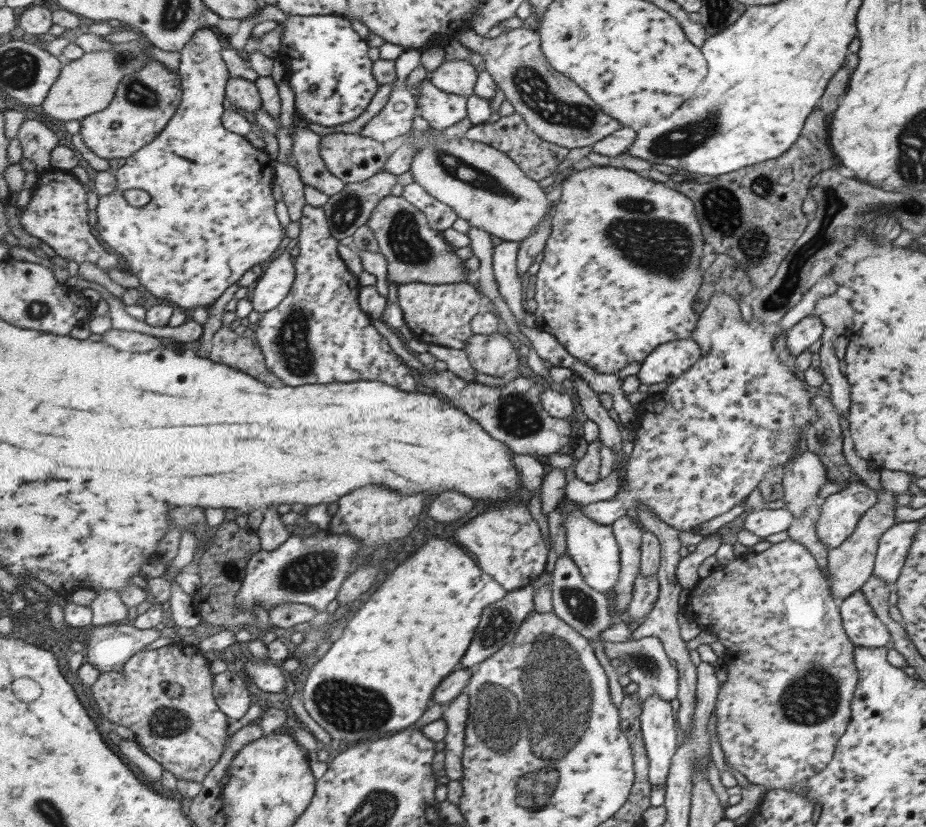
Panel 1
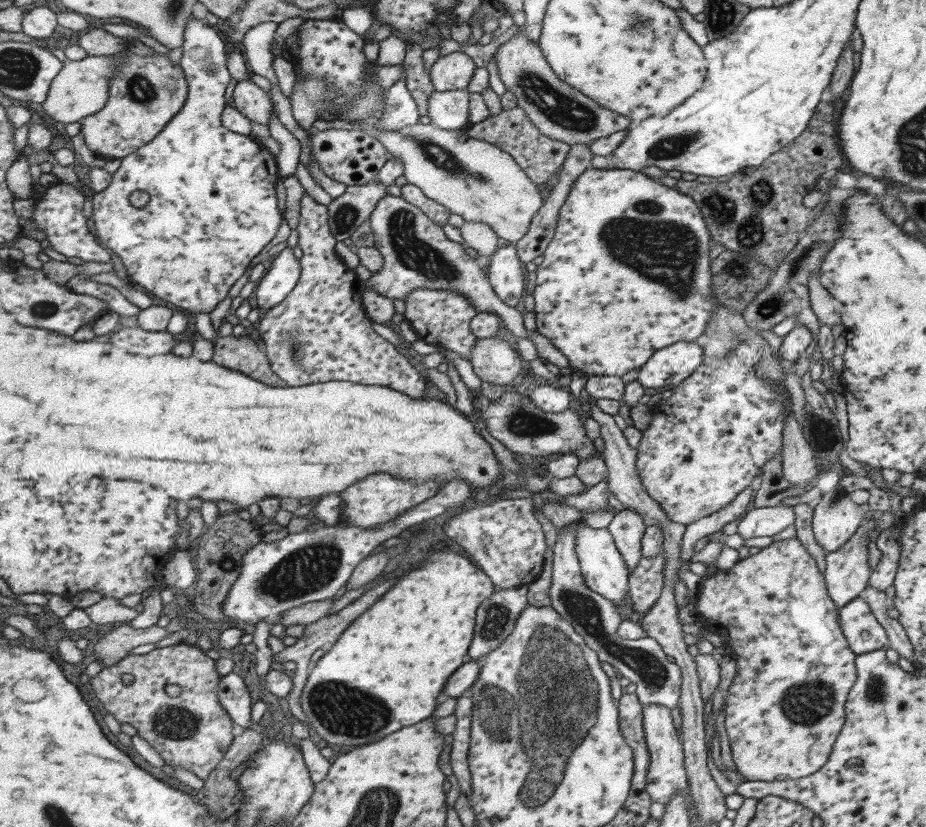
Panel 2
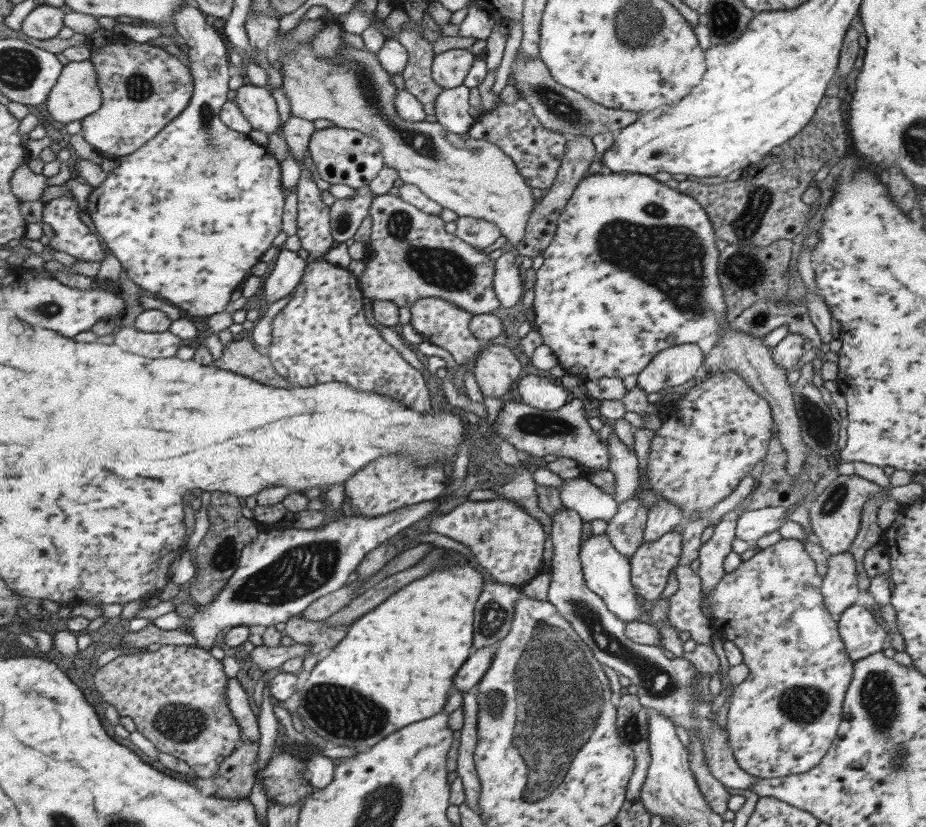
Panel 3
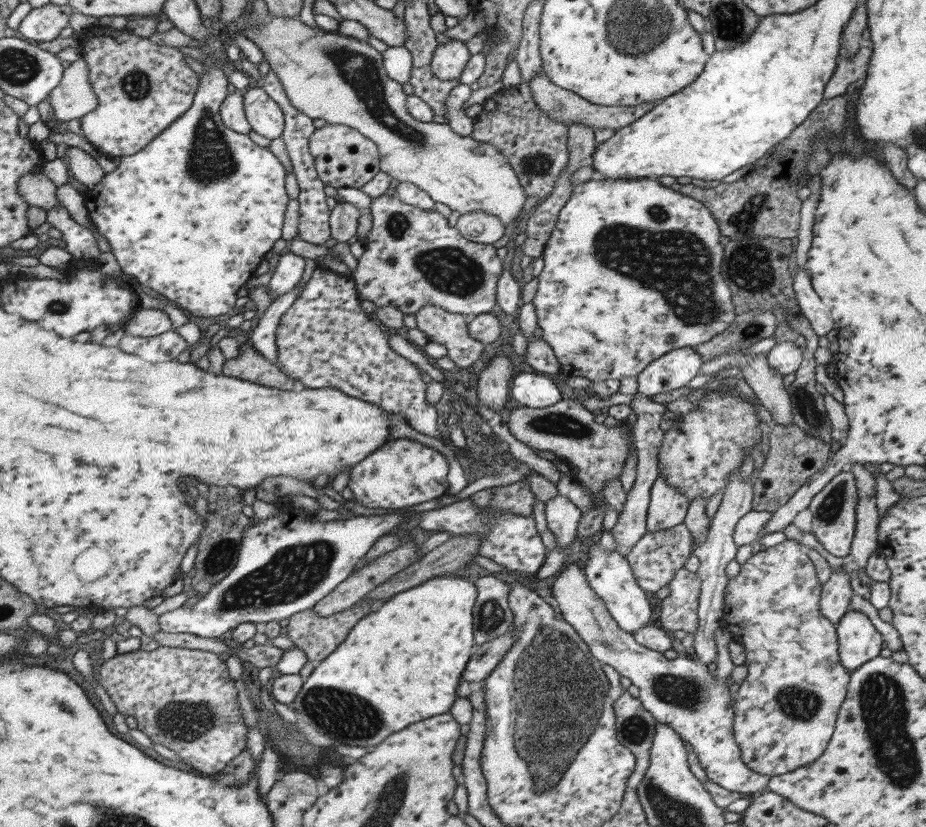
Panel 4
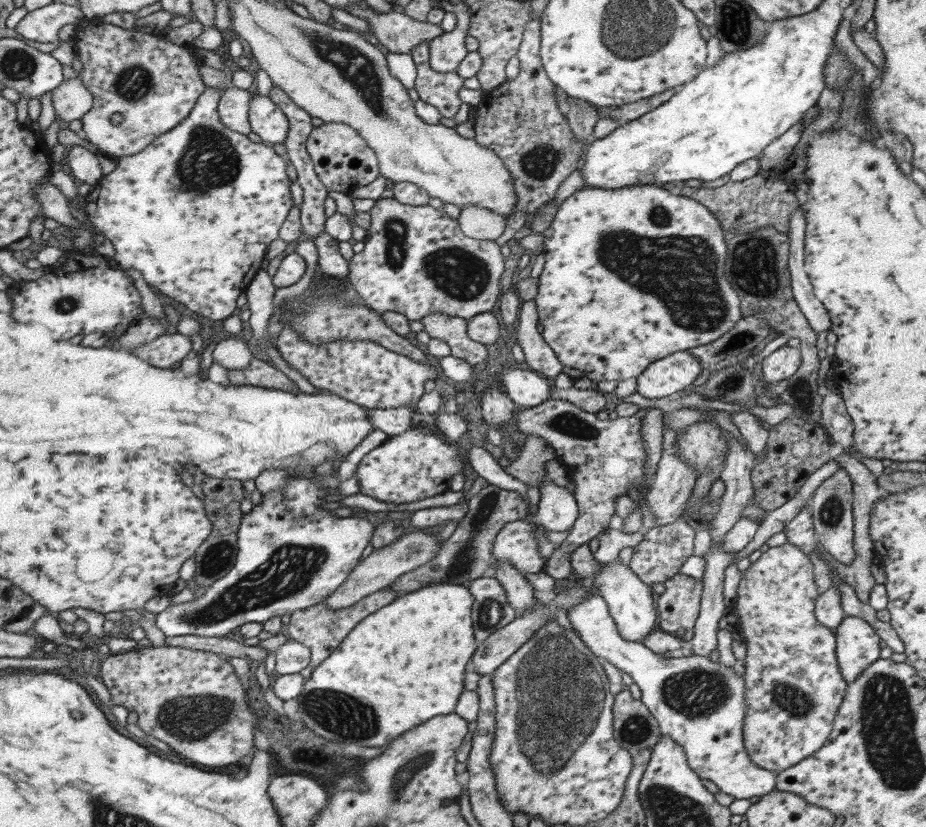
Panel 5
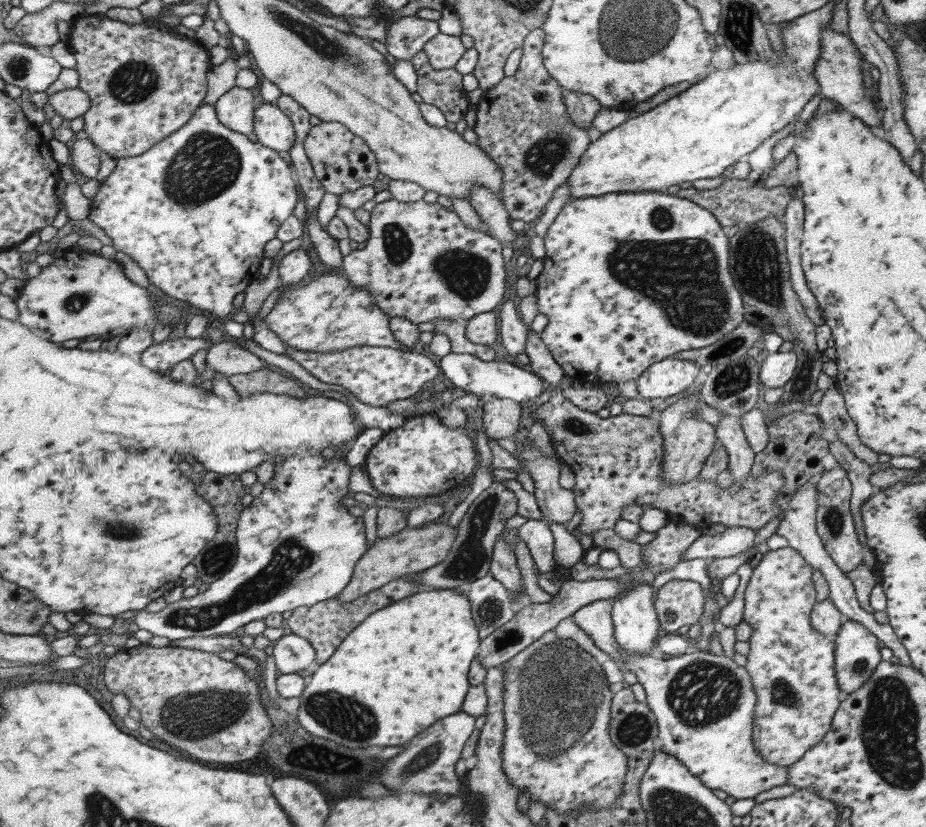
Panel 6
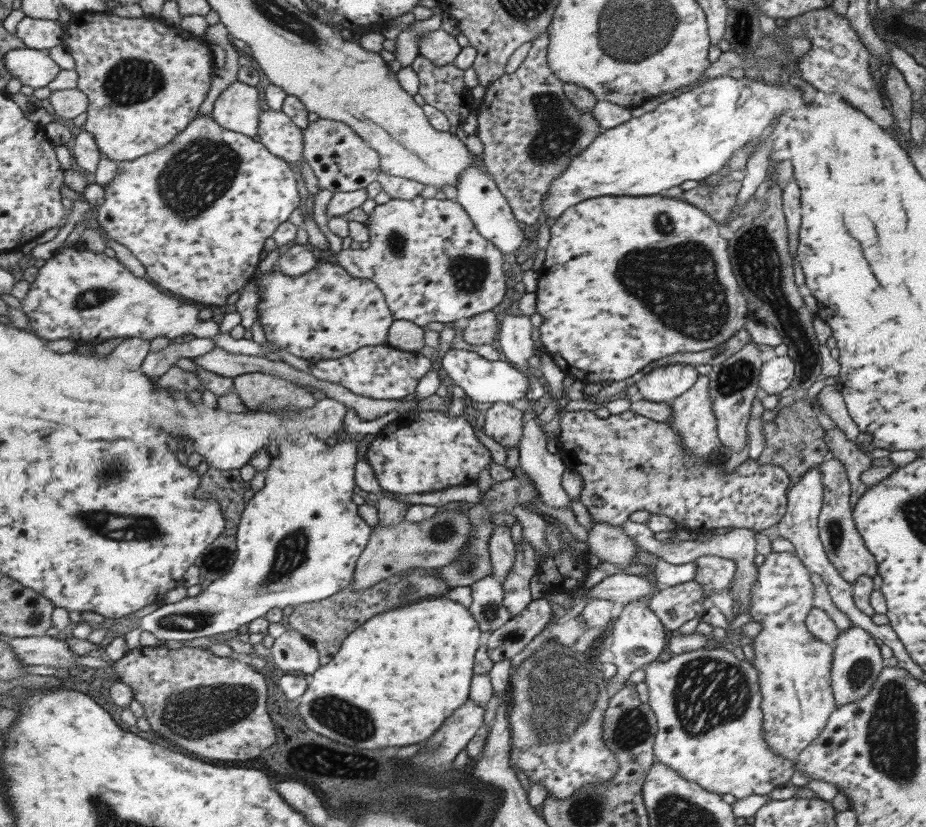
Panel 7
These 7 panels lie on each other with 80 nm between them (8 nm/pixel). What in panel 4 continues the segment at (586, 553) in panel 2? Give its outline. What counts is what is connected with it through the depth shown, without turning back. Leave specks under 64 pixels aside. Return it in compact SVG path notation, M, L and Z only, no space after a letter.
M592 543L588 548L587 560L582 571L589 588L604 602L606 611L623 631L632 636L633 631L640 626L647 625L651 606L648 606L645 592L636 585L624 552L604 551L598 543Z

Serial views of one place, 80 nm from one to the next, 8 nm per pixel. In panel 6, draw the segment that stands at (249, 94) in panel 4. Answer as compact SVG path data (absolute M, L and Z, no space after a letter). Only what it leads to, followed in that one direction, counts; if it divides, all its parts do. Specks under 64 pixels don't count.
M264 101L255 111L255 133L265 146L279 152L291 152L297 135L290 115L285 114L275 103Z

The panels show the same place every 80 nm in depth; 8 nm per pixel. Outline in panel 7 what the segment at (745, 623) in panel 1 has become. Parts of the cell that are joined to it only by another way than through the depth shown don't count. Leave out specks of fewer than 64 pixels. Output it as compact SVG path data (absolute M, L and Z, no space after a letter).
M771 551L764 556L763 563L756 568L748 602L751 620L760 624L759 633L753 638L753 657L749 662L757 671L759 709L763 714L763 741L767 743L771 753L793 761L813 739L821 734L827 725L828 716L837 707L831 692L832 646L817 640L804 623L812 607L813 593L810 573L801 560L792 552Z

